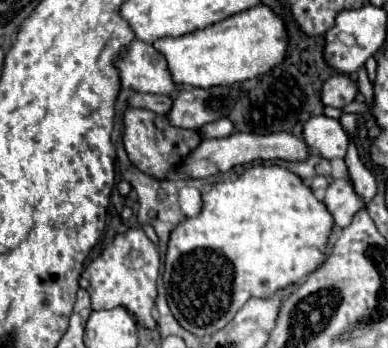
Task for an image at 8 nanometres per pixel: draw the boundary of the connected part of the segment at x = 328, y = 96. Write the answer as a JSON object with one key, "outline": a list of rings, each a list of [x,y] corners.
{"outline":[[[333,74],[323,84],[323,104],[343,108],[351,100],[355,100],[355,94],[359,92],[359,86],[353,76]]]}

